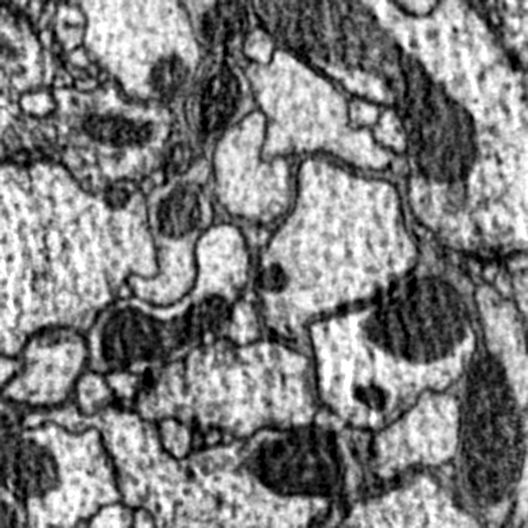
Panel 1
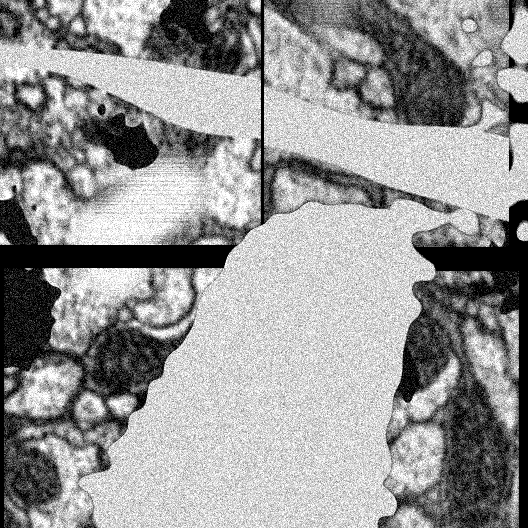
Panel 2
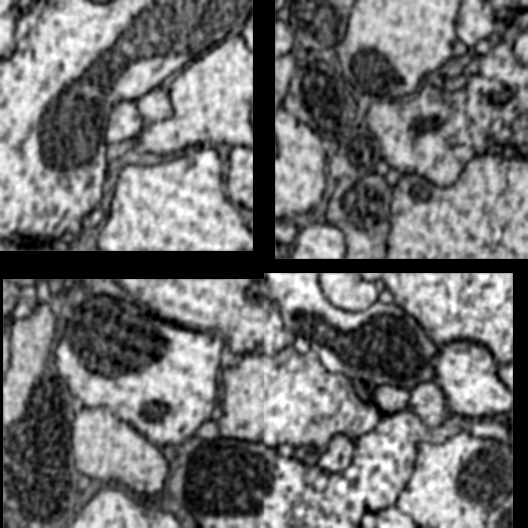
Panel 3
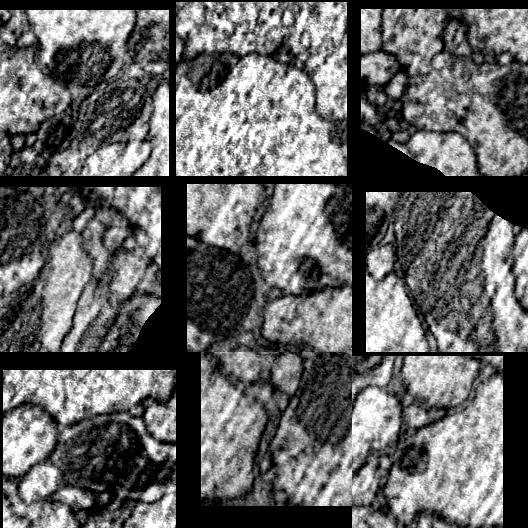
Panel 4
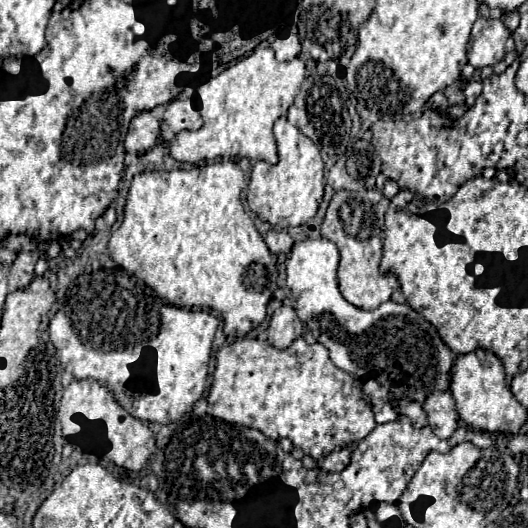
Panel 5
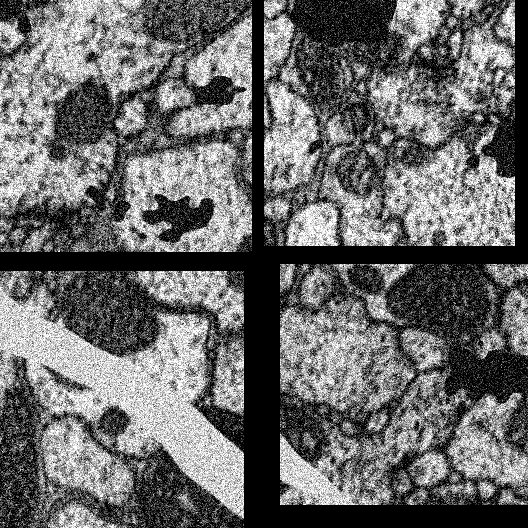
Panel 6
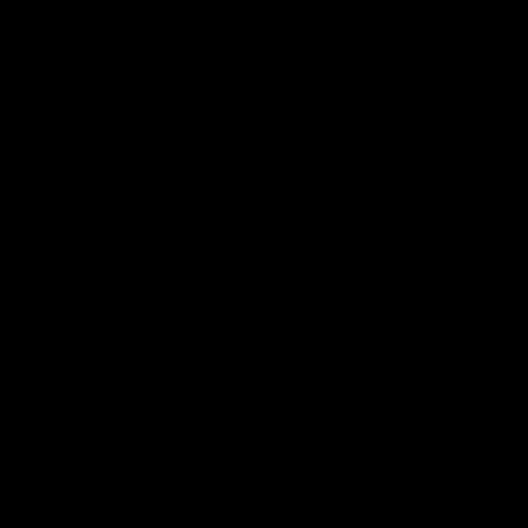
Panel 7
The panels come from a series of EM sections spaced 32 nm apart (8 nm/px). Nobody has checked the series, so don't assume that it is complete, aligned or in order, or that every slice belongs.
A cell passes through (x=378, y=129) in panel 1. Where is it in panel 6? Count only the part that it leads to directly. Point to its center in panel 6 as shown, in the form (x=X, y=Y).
(x=131, y=120)

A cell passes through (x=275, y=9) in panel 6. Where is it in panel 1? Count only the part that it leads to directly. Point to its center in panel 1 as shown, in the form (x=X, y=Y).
(x=258, y=47)

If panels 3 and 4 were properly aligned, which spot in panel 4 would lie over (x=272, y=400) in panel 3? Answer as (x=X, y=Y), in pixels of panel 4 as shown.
(x=191, y=194)

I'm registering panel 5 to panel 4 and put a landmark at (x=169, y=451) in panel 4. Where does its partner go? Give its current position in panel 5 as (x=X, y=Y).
(x=348, y=313)

